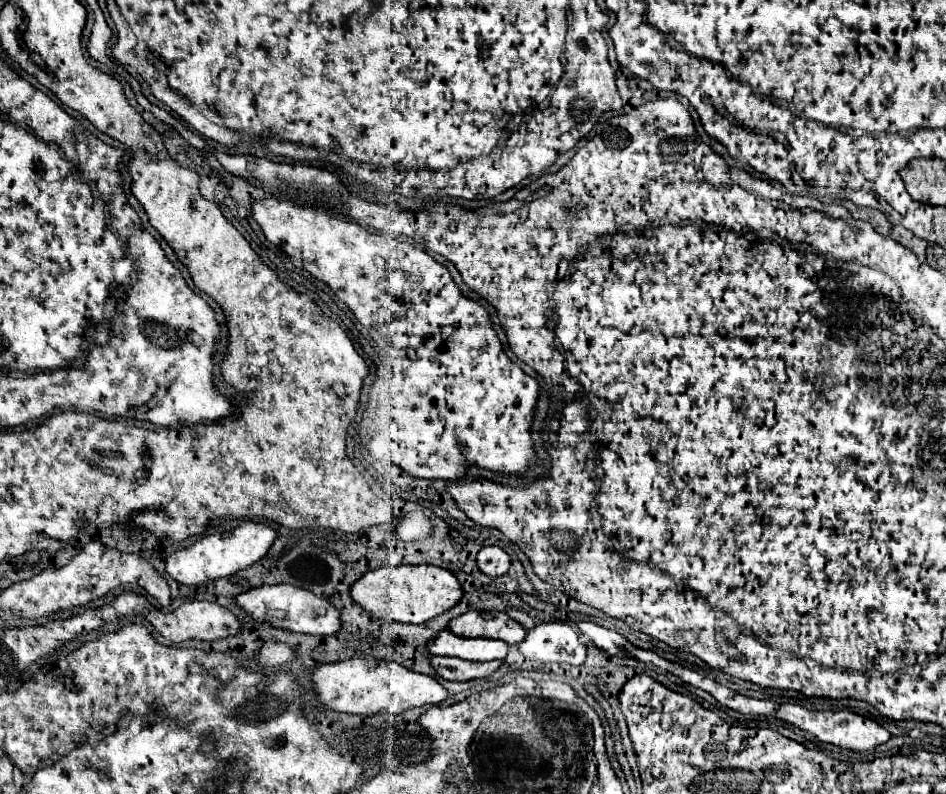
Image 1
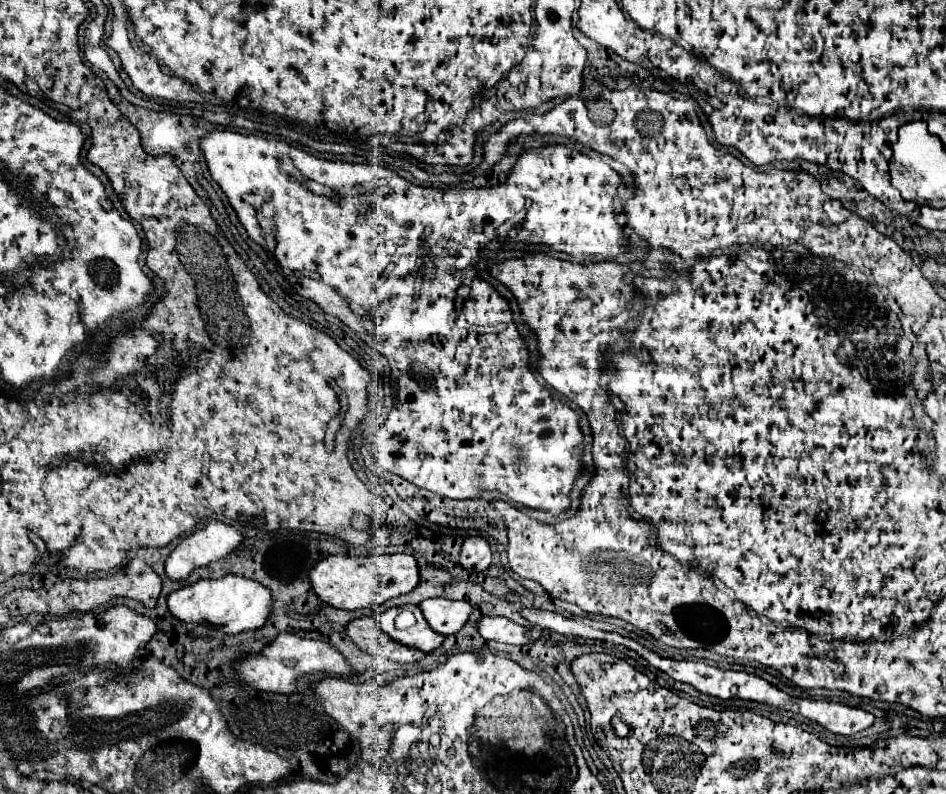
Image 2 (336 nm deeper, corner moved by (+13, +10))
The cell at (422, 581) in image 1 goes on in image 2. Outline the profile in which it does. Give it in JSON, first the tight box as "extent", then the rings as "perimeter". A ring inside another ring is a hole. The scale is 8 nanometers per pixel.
{"extent":[310,554,420,610],"perimeter":[[[332,554],[310,570],[310,582],[322,602],[342,610],[360,610],[386,602],[398,594],[412,592],[418,586],[420,576],[418,564],[410,554],[380,554],[366,558]]]}

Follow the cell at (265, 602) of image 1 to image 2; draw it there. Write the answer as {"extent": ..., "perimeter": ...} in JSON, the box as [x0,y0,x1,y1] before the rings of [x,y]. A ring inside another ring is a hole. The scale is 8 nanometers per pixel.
{"extent":[166,574,270,634],"perimeter":[[[234,574],[218,580],[198,580],[196,584],[172,592],[166,602],[174,618],[192,624],[214,624],[228,634],[256,630],[262,622],[266,622],[266,614],[270,614],[270,590],[266,590],[260,582]]]}

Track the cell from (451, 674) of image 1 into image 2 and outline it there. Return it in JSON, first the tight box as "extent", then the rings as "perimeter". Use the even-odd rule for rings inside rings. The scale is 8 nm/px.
{"extent":[344,616,426,664],"perimeter":[[[362,616],[362,618],[350,620],[346,624],[344,632],[354,642],[354,646],[358,646],[362,652],[368,652],[372,656],[382,656],[382,658],[388,658],[388,660],[394,660],[400,664],[418,662],[426,656],[420,650],[410,650],[408,646],[402,646],[402,644],[394,642],[392,638],[386,638],[386,634],[382,634],[376,618],[372,618],[372,616]]]}

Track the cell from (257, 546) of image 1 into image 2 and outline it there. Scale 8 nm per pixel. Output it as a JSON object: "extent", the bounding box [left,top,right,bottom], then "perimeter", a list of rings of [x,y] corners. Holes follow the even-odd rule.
{"extent":[166,520,242,580],"perimeter":[[[212,520],[206,528],[184,538],[166,558],[166,576],[184,580],[194,568],[206,566],[228,556],[242,542],[242,534],[224,522]]]}

